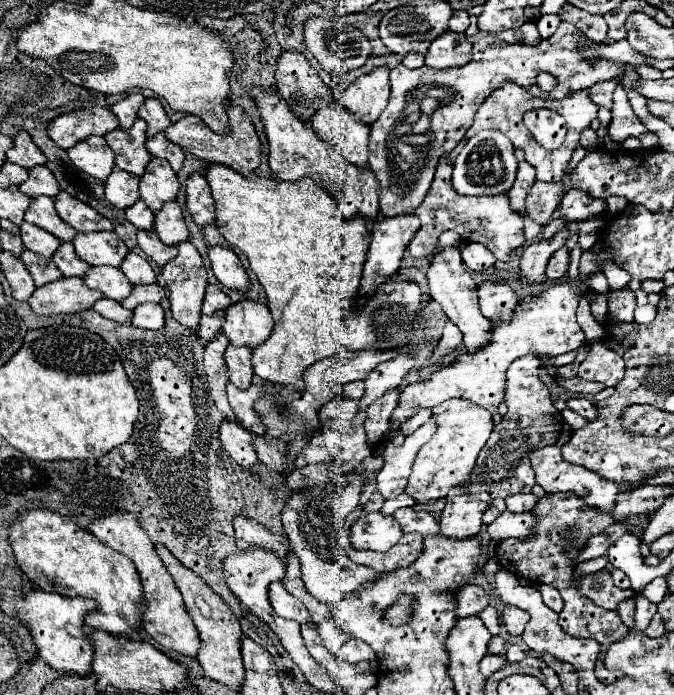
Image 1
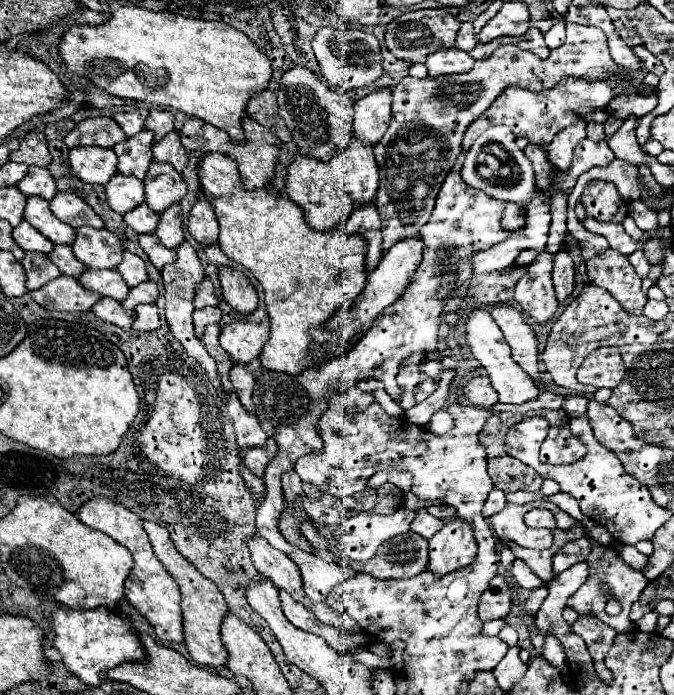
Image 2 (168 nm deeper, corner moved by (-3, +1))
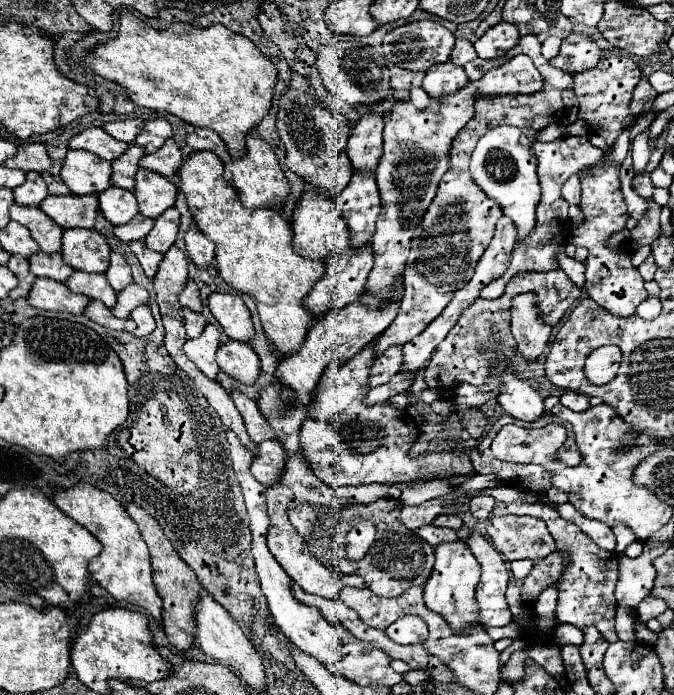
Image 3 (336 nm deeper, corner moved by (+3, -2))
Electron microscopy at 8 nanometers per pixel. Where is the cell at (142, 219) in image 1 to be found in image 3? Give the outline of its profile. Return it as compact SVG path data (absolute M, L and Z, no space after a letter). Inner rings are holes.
M136 214L130 222L126 222L124 226L116 226L114 234L122 240L122 242L134 242L134 240L142 240L154 226L152 218L146 218L142 214Z

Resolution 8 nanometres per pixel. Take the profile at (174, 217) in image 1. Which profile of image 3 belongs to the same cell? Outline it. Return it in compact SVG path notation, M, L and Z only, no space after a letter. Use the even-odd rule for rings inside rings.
M168 208L160 218L156 218L156 224L144 238L144 244L154 252L164 254L174 244L178 230L180 230L180 212L176 208Z

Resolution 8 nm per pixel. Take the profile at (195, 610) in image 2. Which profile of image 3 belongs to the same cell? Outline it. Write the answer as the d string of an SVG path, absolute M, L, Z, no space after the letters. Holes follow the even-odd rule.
M134 502L126 504L124 508L130 514L130 518L138 524L140 534L144 536L150 556L152 556L152 578L154 578L154 586L156 586L158 594L162 596L162 628L164 628L170 644L174 644L180 650L186 650L194 644L194 614L192 614L192 610L194 610L194 602L196 602L202 586L200 586L196 574L192 572L192 568L178 556L178 552L174 550L174 546L162 532L160 524L150 514L146 514L140 506L136 506Z

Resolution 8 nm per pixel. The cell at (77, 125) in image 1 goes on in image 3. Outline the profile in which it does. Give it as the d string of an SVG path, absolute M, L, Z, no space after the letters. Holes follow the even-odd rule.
M88 128L70 140L70 148L88 150L88 152L112 162L128 150L128 144L108 136L108 132L104 132L102 128Z

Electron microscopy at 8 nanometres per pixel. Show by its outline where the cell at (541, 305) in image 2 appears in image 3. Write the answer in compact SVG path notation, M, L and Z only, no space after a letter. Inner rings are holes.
M532 292L520 294L512 300L512 334L518 342L520 354L526 362L536 360L550 344L552 328L546 326L536 310L536 296Z

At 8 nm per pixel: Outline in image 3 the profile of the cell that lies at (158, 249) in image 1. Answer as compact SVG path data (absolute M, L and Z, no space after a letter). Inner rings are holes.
M142 240L130 242L130 248L132 248L132 252L136 254L136 258L138 258L138 262L140 262L144 274L146 274L148 278L154 278L154 274L156 274L156 270L158 270L158 264L162 262L164 256L158 254L158 252L154 252L154 250L150 250L150 248L146 248L146 246L142 244Z

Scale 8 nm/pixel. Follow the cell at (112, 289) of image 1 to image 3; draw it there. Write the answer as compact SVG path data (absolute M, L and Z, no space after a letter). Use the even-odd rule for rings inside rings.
M76 270L64 284L72 292L78 292L92 300L104 302L108 308L112 308L116 304L116 290L108 284L108 278L104 274L88 274L88 272Z

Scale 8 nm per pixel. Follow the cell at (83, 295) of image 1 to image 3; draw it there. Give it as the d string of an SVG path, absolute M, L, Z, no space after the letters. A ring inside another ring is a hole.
M36 278L30 294L28 304L40 310L54 310L54 312L70 312L82 314L84 306L90 302L84 294L72 294L70 288L62 282L52 278Z

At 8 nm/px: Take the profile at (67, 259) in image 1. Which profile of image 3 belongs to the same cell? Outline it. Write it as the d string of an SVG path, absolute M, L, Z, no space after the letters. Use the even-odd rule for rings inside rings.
M38 252L34 254L32 258L28 258L30 262L30 272L34 276L48 276L48 278L54 278L58 282L64 282L74 270L62 260L62 254L60 252L54 252L54 254L44 254L44 252Z

